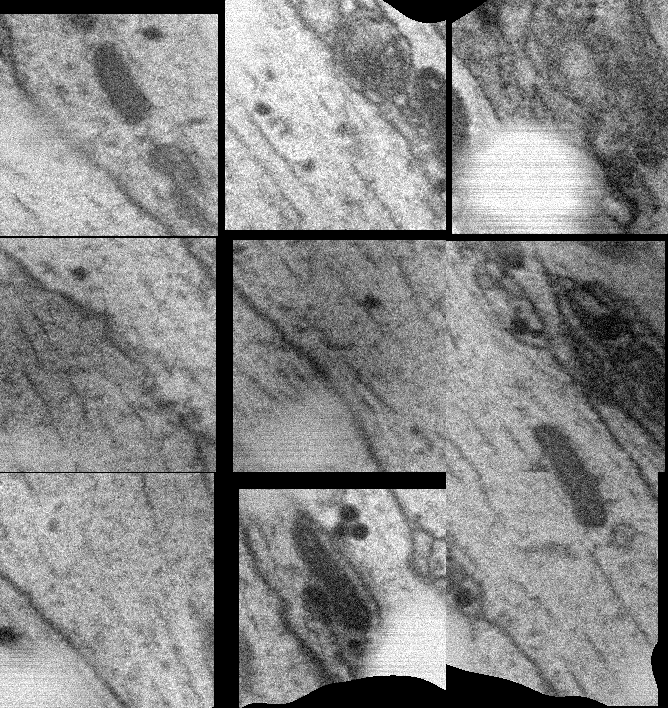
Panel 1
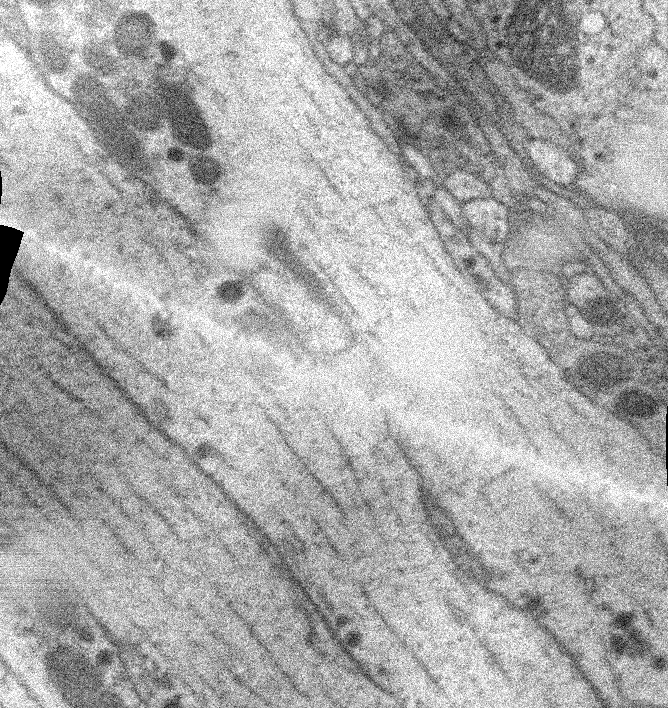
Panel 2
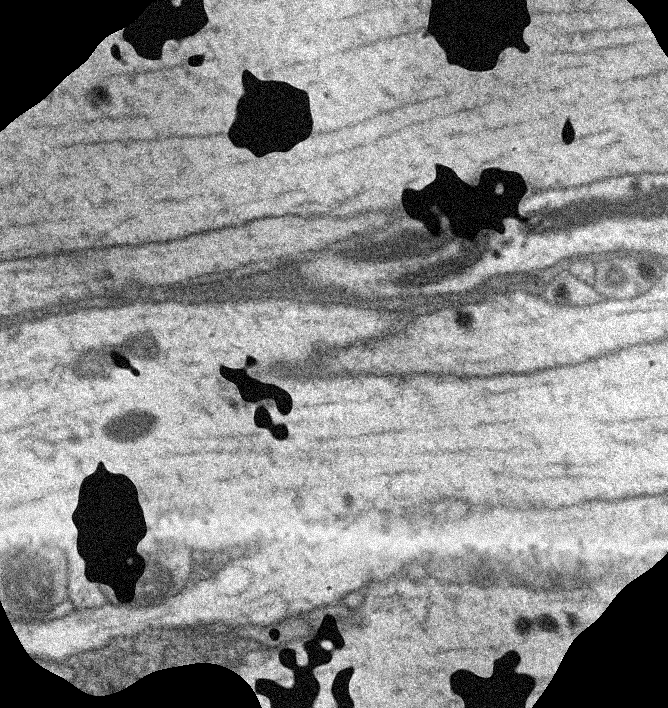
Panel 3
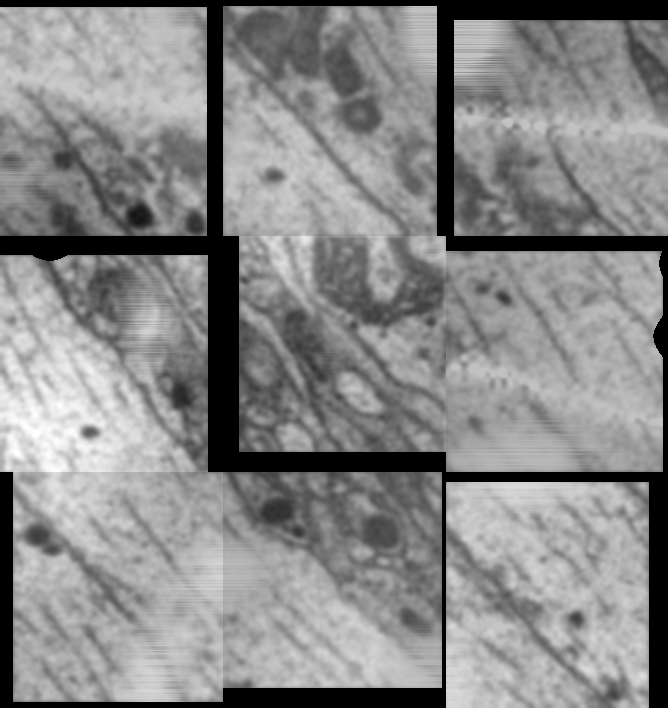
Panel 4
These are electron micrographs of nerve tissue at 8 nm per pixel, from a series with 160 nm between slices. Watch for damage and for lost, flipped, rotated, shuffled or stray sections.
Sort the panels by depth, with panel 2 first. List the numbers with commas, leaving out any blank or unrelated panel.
2, 4, 1, 3

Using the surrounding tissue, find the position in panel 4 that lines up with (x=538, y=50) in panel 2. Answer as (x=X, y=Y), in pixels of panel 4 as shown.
(x=333, y=269)

